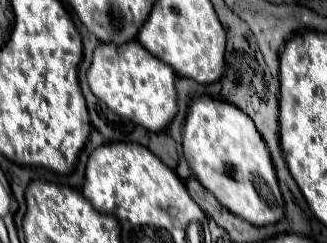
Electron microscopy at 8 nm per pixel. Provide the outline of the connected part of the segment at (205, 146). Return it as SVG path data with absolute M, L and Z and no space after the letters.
M195 95L189 101L187 119L183 125L183 155L195 179L233 215L257 227L277 223L283 217L283 197L279 191L277 175L275 175L267 145L261 139L259 131L255 129L253 119L249 115L243 115L243 111L239 111L235 105L221 99L213 99L209 95Z

